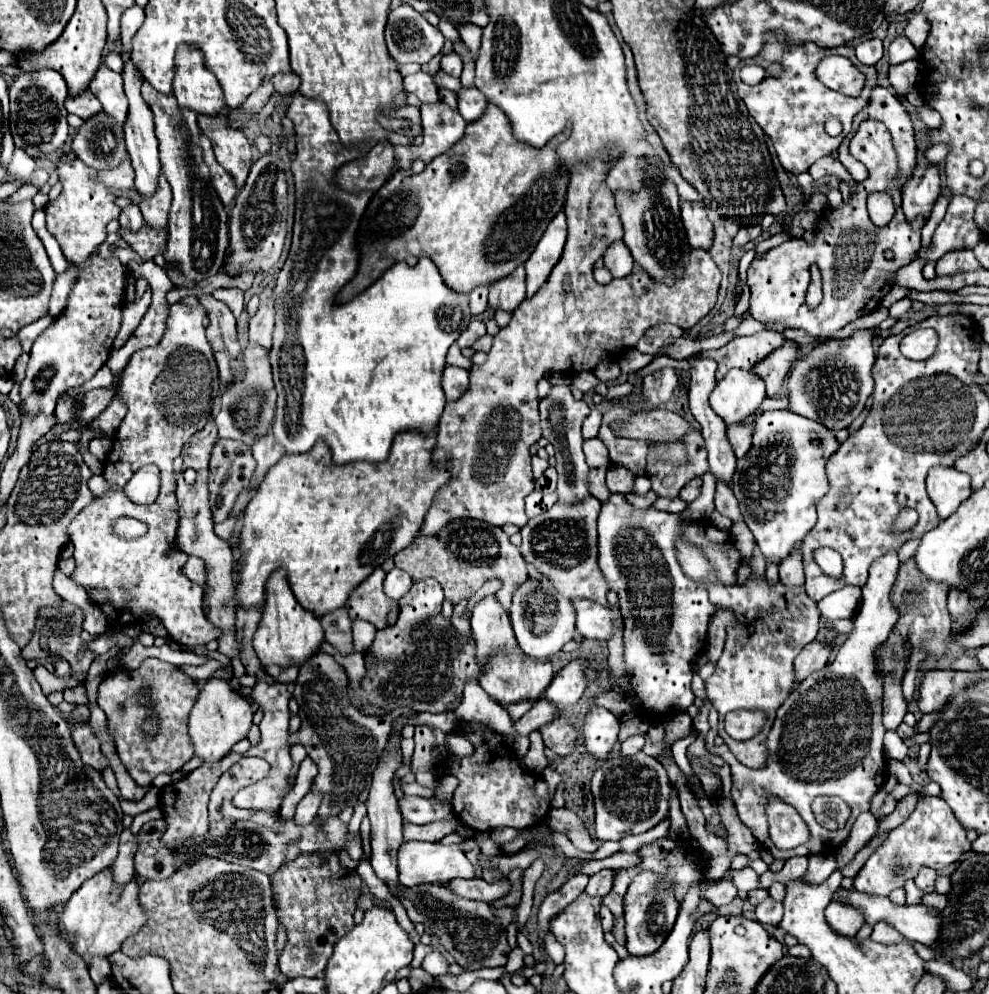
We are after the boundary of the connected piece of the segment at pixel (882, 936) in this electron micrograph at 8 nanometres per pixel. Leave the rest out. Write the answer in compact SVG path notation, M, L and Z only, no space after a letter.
M879 923L877 927L873 927L873 933L871 933L871 939L881 943L881 945L897 945L901 941L905 941L897 931L893 931L887 923Z

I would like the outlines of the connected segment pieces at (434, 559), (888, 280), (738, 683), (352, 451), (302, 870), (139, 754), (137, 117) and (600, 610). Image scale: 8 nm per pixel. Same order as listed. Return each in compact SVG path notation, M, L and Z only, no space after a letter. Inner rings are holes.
M457 519L445 527L435 537L423 539L421 535L403 551L397 553L395 567L407 571L413 581L423 581L433 577L445 591L445 599L457 605L457 599L469 599L473 591L477 591L489 579L501 579L501 589L495 597L503 605L505 611L511 609L511 597L523 585L527 575L525 559L519 549L509 541L509 537L501 531L501 527L493 527L475 519Z
M865 121L853 135L849 151L855 159L869 161L869 179L857 185L849 205L843 203L841 209L827 207L819 215L821 223L817 223L813 243L789 239L779 247L769 249L763 257L753 259L747 273L753 319L761 323L781 323L791 329L803 329L807 335L829 339L849 321L877 309L881 299L893 287L895 271L907 265L921 249L921 227L917 227L917 223L905 223L901 193L897 187L889 187L889 183L885 183L885 175L893 175L893 171L897 171L889 131L885 131L885 127L877 121ZM875 191L887 191L895 205L895 215L885 227L873 225L867 213L867 197ZM863 245L871 245L871 251ZM885 249L893 251L893 259L885 259ZM813 263L817 263L823 281L823 301L817 309L809 309L805 305L805 293L811 281L809 265Z
M755 575L749 577L745 585L721 585L715 579L709 583L709 599L721 609L733 609L737 615L737 625L727 627L727 641L721 659L717 661L715 673L705 681L707 699L719 711L719 735L729 745L731 753L749 767L763 767L765 763L765 735L775 719L775 711L789 697L793 687L793 659L799 651L817 637L819 631L819 611L815 601L805 595L805 589L789 591L781 583L769 587L763 579ZM729 711L765 711L767 721L755 737L747 741L737 741L729 737L723 729L723 719Z
M295 93L287 117L295 123L297 131L297 155L291 161L297 211L293 245L275 283L271 367L279 401L273 435L287 455L309 453L319 439L331 449L335 465L355 461L381 463L389 457L397 433L417 431L429 435L437 427L437 419L445 407L445 393L441 389L445 355L471 321L469 297L453 295L453 291L445 287L437 267L433 267L429 259L419 259L419 265L415 267L395 263L385 275L381 275L381 279L377 279L377 283L373 283L373 287L357 295L357 299L333 307L337 291L353 277L353 259L357 259L355 231L373 193L345 193L333 185L331 179L335 169L357 159L357 151L341 145L329 123L327 107L321 101L311 101Z
M303 853L293 863L285 863L273 875L273 891L277 895L277 907L281 907L281 921L287 927L287 945L279 957L279 969L285 977L319 977L325 969L333 943L353 929L353 913L361 895L361 879L353 871L345 871L339 865L337 853L329 855L325 863L315 855Z
M156 658L146 659L137 669L129 671L129 677L115 677L115 673L103 677L97 691L97 703L107 715L107 727L115 739L121 763L139 787L149 787L159 773L179 771L183 763L193 757L187 735L187 717L197 695L199 689L191 677L179 673L176 666ZM145 693L149 697L147 707L139 701L139 695ZM119 703L125 705L123 711L119 711ZM151 715L157 715L159 729L155 735L145 735L141 725Z
M131 61L125 63L123 69L123 81L125 81L125 95L129 99L129 115L127 115L127 123L125 123L125 145L127 145L127 153L129 159L133 163L133 169L137 173L135 177L135 189L141 195L155 195L157 191L157 183L159 183L159 175L161 175L161 165L159 165L159 149L157 149L157 137L153 133L153 113L149 111L149 105L143 103L139 87L143 83L141 73L133 67Z
M573 597L571 599L577 615L577 633L585 639L611 639L613 633L613 615L607 607L585 599L585 597Z

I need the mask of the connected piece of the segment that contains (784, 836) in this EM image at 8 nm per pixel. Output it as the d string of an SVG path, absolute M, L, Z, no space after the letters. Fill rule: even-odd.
M769 795L767 797L765 815L769 822L769 835L780 850L789 850L799 847L809 841L809 829L807 823L801 819L801 815L787 803L783 803L779 797Z

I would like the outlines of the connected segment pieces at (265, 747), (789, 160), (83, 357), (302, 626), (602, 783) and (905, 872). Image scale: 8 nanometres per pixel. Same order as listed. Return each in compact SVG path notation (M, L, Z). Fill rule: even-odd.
M257 681L251 695L245 697L263 709L263 721L259 723L261 741L255 747L251 747L245 755L257 755L257 757L263 757L265 761L269 761L271 773L257 785L249 785L247 789L239 791L239 795L233 799L235 807L239 807L239 809L277 813L281 809L281 801L283 801L285 793L289 793L295 785L295 777L291 777L293 759L291 759L291 747L289 747L289 705L287 705L291 693L293 693L293 683L291 685L285 685L285 683L267 685L265 681Z
M767 35L763 51L757 57L747 59L745 63L767 67L773 61L783 65L783 73L779 77L765 77L757 85L747 85L739 77L741 67L737 67L733 71L733 77L735 77L737 89L739 89L739 97L743 99L743 103L749 109L749 115L759 123L763 133L771 137L783 169L793 173L793 175L799 175L799 173L805 173L817 159L827 157L831 151L835 151L841 145L843 137L851 131L853 117L861 111L861 107L865 107L865 103L869 103L869 91L877 85L877 81L875 81L877 75L875 75L875 67L857 63L857 57L853 55L853 49L847 47L847 45L841 45L841 47L835 47L835 49L825 49L825 47L815 45L815 43L807 43L807 45L801 45L801 47L797 47L797 45L787 47L787 45L783 45L783 35ZM827 55L849 57L851 63L859 71L863 71L863 75L867 77L867 83L861 89L859 97L841 95L841 93L825 87L815 77L817 63ZM831 117L839 119L841 125L843 125L843 131L837 137L831 137L831 135L825 133L825 123Z
M95 257L91 263L81 263L81 273L69 293L67 307L33 343L27 373L21 383L21 407L25 409L25 417L51 417L61 393L81 387L103 367L119 331L123 303L123 265L119 259Z
M277 571L277 575L269 579L267 587L269 591L265 599L265 611L253 639L255 653L259 655L259 661L265 667L271 667L271 665L277 665L283 669L293 665L301 667L311 655L319 651L321 643L325 641L323 627L317 617L309 615L309 611L305 613L305 609L297 603L297 599L293 599L293 591L289 591L289 583L285 583L285 571Z
M631 757L607 759L593 775L591 793L595 797L595 837L599 841L619 841L625 835L643 833L669 815L669 777L643 777L643 767L635 767Z
M921 797L917 809L911 817L895 827L887 841L867 859L867 863L855 875L855 885L859 891L869 895L889 895L893 889L903 887L907 879L913 879L919 865L933 869L943 869L949 863L957 861L965 851L971 849L971 843L965 835L965 829L955 819L953 811L941 797Z

